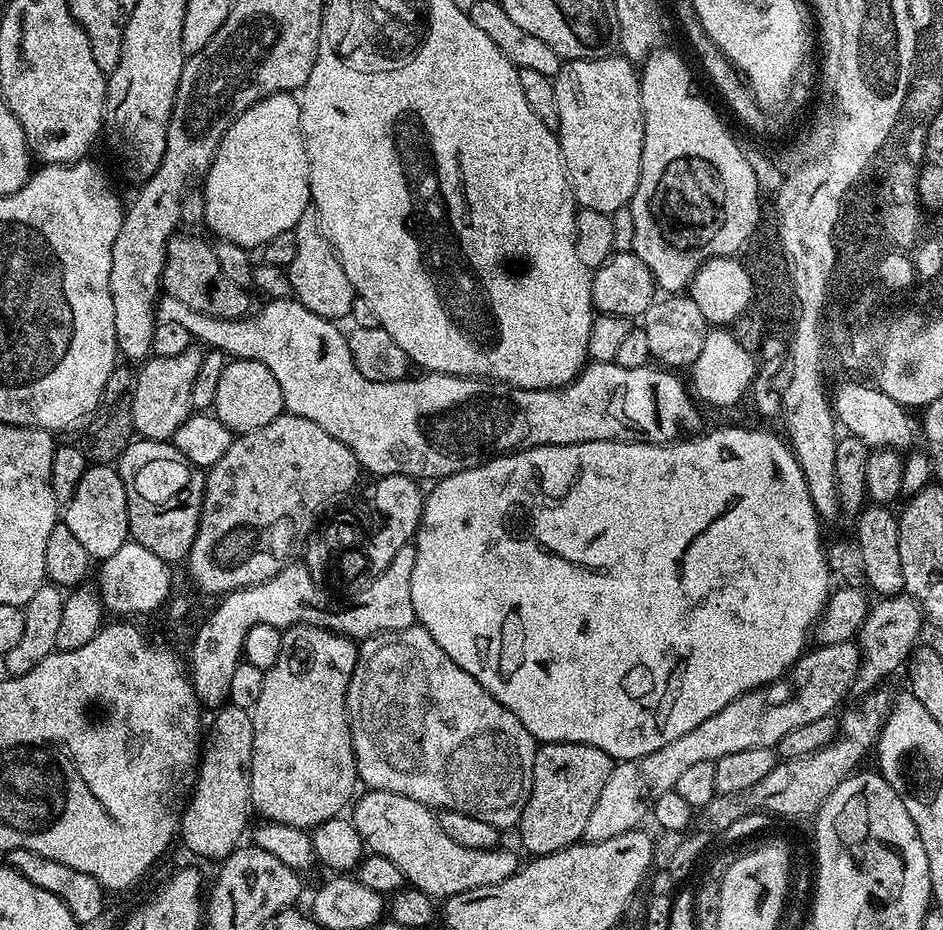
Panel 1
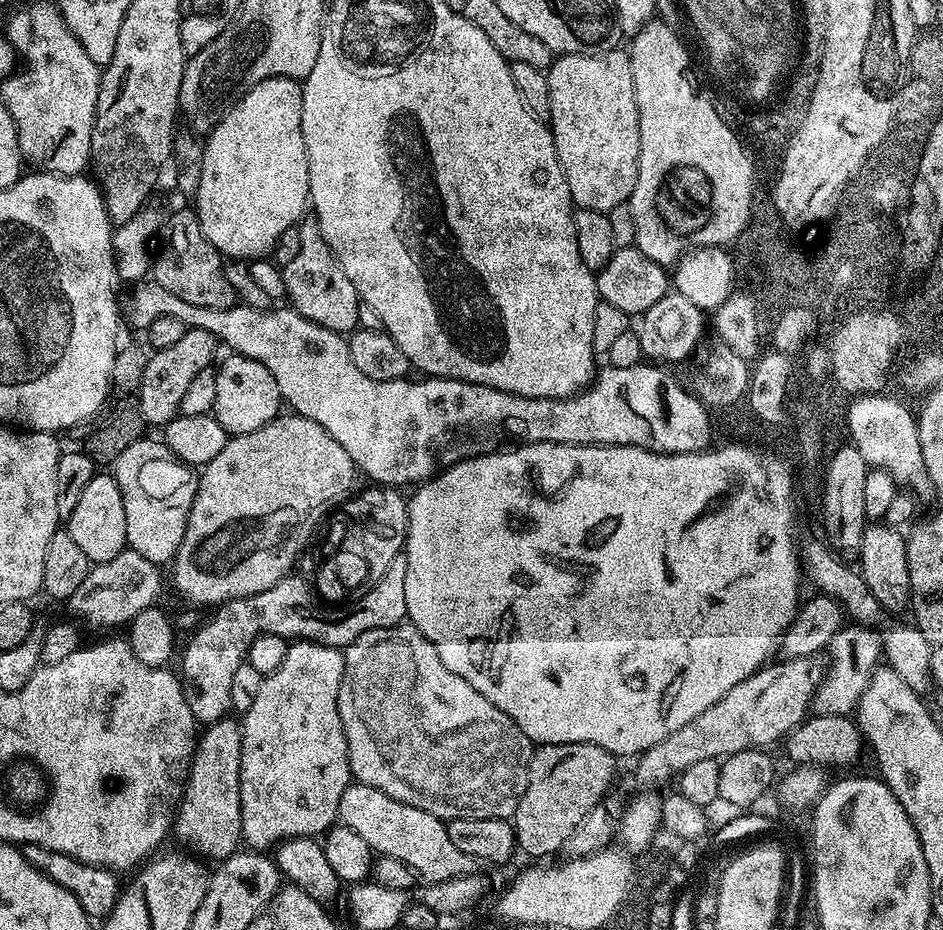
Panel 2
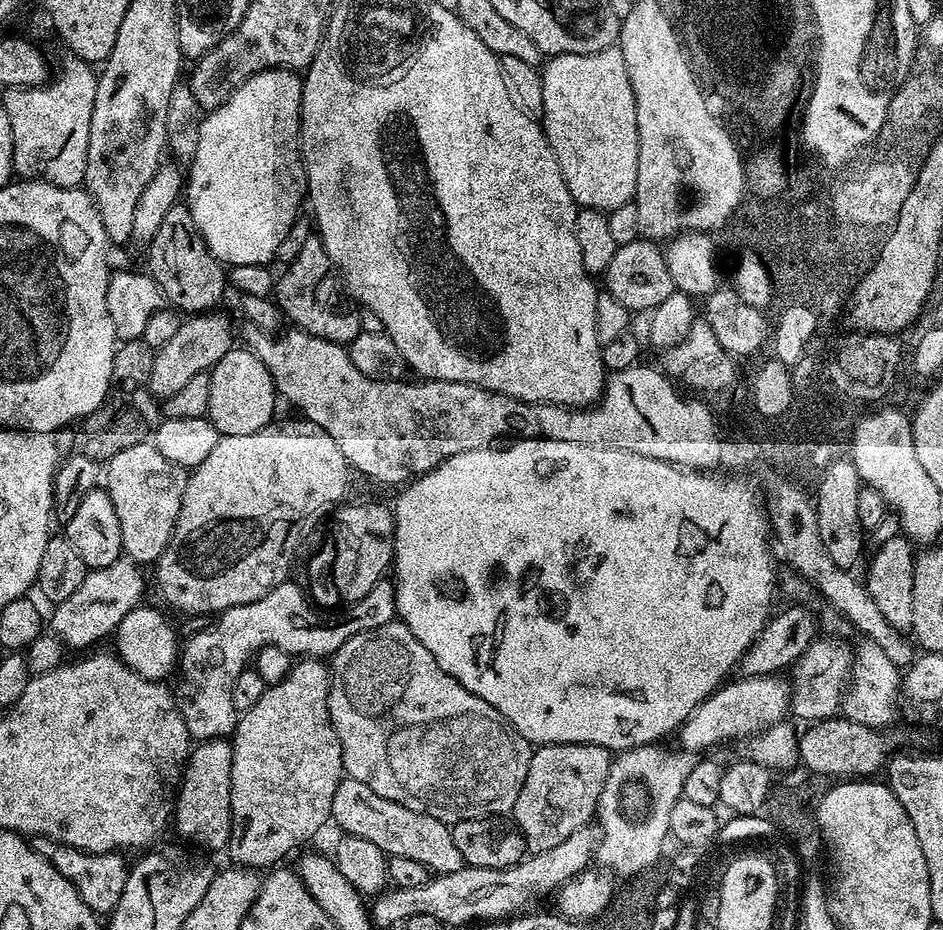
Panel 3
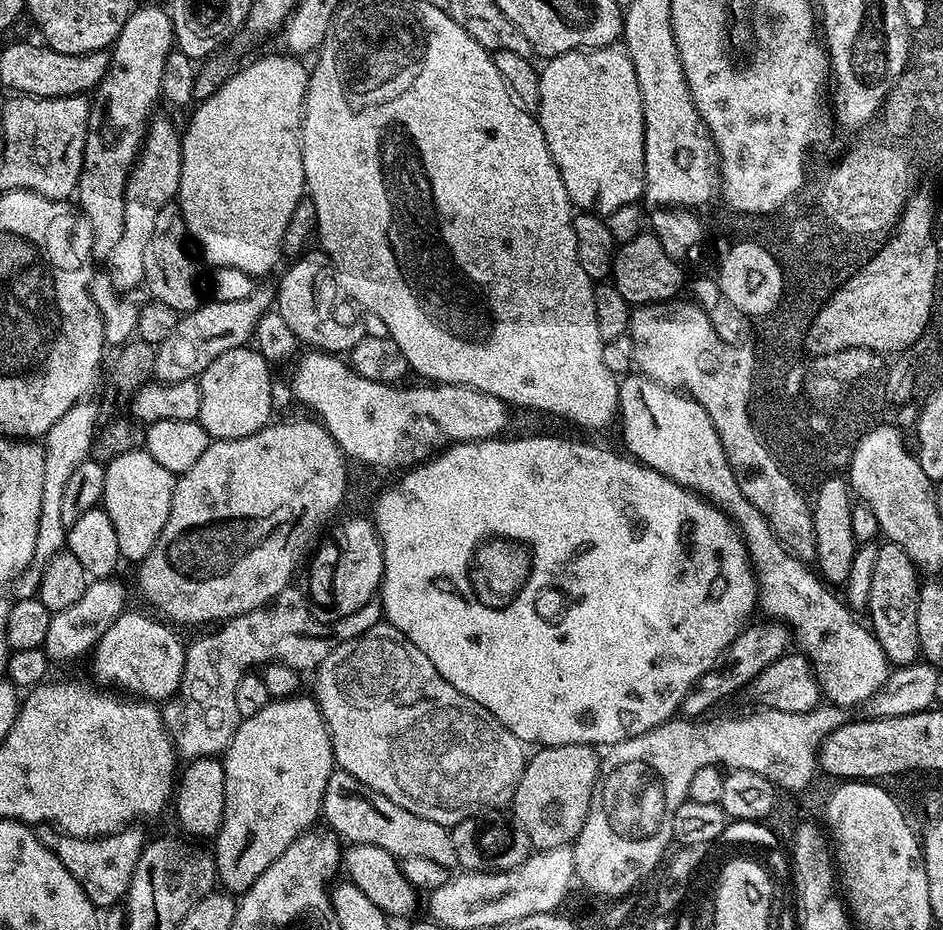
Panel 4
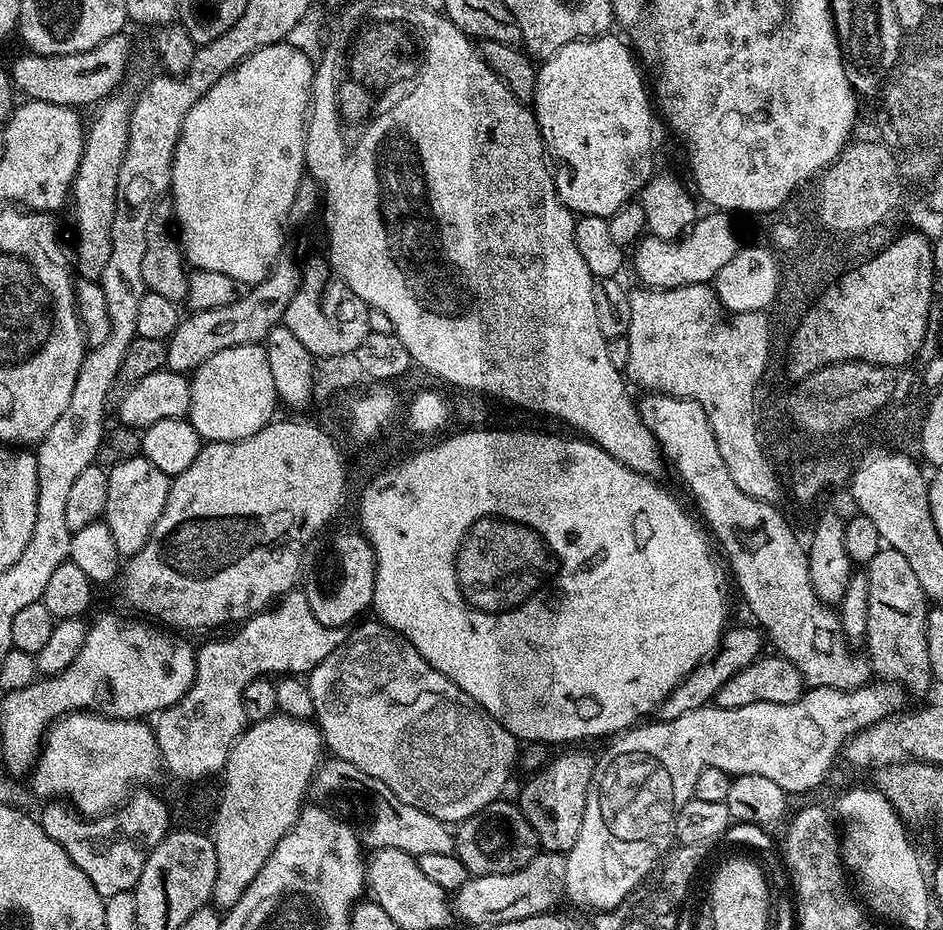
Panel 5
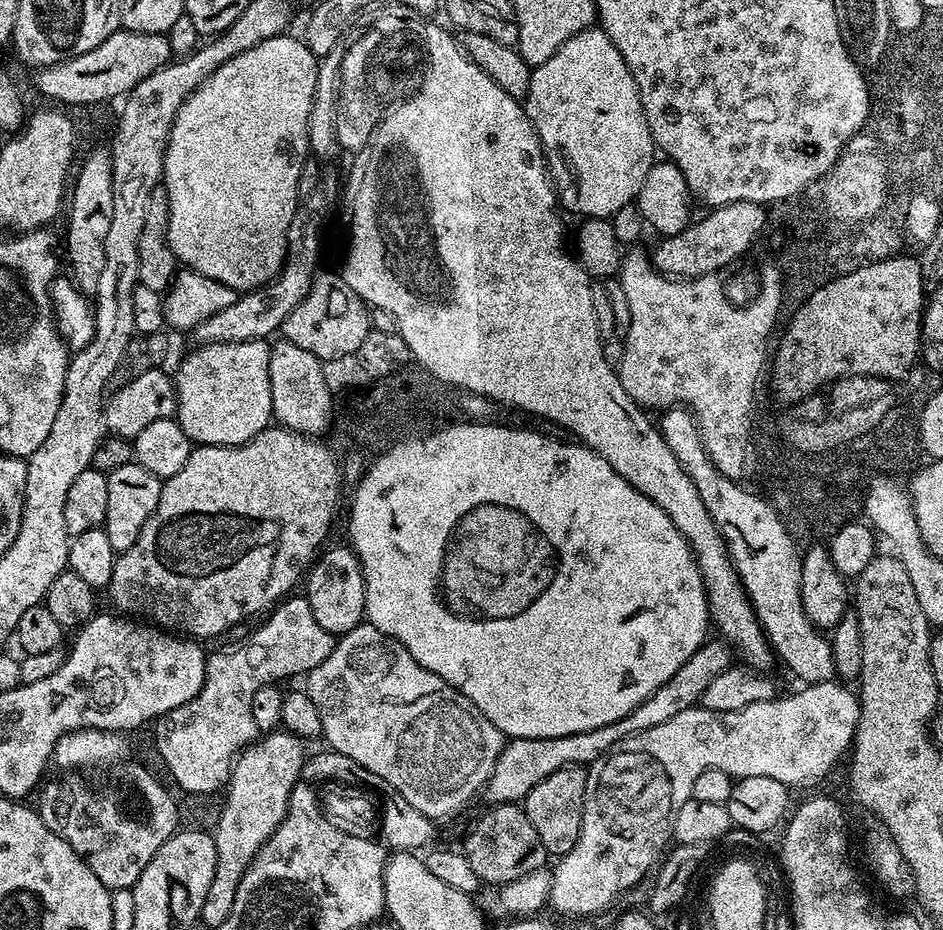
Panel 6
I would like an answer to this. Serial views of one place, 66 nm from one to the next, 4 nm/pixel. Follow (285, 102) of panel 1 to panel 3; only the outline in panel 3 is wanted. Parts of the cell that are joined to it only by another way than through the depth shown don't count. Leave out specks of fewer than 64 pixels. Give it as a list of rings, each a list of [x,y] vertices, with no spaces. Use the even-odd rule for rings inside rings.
[[[268,68],[265,72],[254,73],[249,80],[242,82],[234,89],[224,101],[222,106],[211,109],[201,119],[198,130],[198,146],[194,150],[193,160],[186,168],[186,203],[190,214],[194,218],[194,226],[202,234],[208,249],[214,254],[214,258],[225,266],[238,264],[262,264],[267,265],[268,259],[275,257],[282,244],[282,240],[289,233],[291,224],[301,215],[300,199],[306,196],[306,173],[302,159],[300,146],[300,94],[302,91],[302,80],[295,71],[287,68]]]

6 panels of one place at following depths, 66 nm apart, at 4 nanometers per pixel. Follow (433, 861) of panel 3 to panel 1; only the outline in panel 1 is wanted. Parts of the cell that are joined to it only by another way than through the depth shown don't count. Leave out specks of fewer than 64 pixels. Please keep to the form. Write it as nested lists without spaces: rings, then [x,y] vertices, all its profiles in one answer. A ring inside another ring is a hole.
[[[368,790],[363,794],[365,796],[360,801],[357,799],[351,805],[350,819],[364,840],[367,851],[382,854],[382,858],[390,858],[390,862],[394,862],[394,866],[398,866],[398,870],[402,870],[405,881],[411,887],[422,890],[428,896],[447,898],[459,892],[474,890],[478,886],[497,884],[516,873],[518,861],[516,861],[514,853],[507,852],[504,846],[486,850],[458,846],[458,842],[451,840],[442,830],[439,815],[422,802],[414,802],[414,798],[406,798],[402,794],[394,794],[393,792]]]

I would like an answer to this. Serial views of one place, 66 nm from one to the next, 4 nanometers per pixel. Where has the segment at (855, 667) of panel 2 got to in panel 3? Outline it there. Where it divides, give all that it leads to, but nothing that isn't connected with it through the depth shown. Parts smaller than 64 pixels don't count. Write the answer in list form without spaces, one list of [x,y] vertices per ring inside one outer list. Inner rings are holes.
[[[817,638],[790,669],[792,699],[790,712],[803,722],[831,720],[840,712],[840,701],[844,699],[844,689],[852,678],[854,652],[840,640]]]

